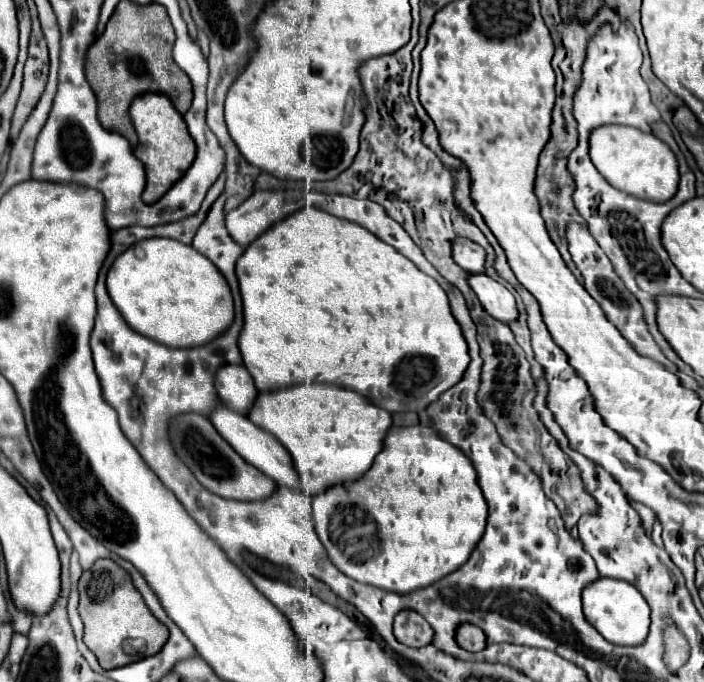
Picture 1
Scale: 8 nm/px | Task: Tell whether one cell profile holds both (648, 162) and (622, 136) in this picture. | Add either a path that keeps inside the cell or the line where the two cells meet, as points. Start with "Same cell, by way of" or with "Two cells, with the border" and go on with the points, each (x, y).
Same cell, by way of (636, 151)

